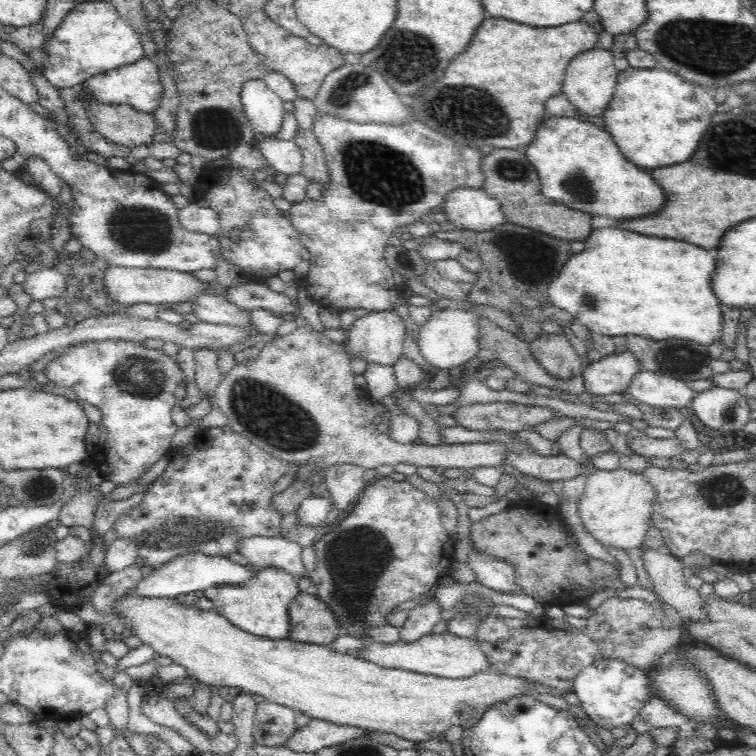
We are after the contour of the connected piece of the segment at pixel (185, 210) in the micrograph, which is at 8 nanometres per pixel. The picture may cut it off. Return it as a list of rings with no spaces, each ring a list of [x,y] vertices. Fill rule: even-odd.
[[[194,200],[179,209],[179,221],[182,228],[190,232],[209,234],[210,236],[217,235],[220,228],[218,213],[211,208],[200,206]]]

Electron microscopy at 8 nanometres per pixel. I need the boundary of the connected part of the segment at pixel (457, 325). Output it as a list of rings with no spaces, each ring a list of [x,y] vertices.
[[[451,305],[449,308],[443,309],[443,310],[435,310],[433,312],[430,320],[428,320],[428,322],[424,322],[424,324],[422,324],[422,327],[420,328],[420,333],[418,334],[417,343],[419,344],[420,352],[422,353],[422,356],[426,360],[427,366],[431,367],[431,369],[433,369],[433,371],[436,371],[438,368],[440,368],[440,370],[444,370],[444,368],[453,368],[453,374],[454,374],[455,367],[460,367],[465,362],[468,362],[468,360],[470,360],[471,358],[476,357],[478,354],[478,351],[482,348],[481,343],[480,343],[481,336],[480,336],[480,331],[479,331],[480,318],[482,318],[482,317],[480,317],[480,315],[476,315],[476,313],[466,311],[465,309],[462,309],[462,308],[456,308],[454,305]]]

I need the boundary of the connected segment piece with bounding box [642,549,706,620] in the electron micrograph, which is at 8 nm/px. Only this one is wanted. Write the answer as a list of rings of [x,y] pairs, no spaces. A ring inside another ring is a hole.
[[[644,549],[642,554],[642,561],[648,577],[654,586],[654,594],[659,600],[670,604],[672,608],[676,608],[681,618],[689,618],[690,620],[706,620],[706,613],[704,613],[704,597],[696,588],[691,588],[687,584],[687,578],[684,576],[683,565],[681,560],[672,555],[666,550]]]

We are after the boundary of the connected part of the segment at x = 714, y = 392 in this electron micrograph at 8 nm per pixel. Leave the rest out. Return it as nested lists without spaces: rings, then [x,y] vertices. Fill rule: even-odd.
[[[714,385],[696,392],[691,407],[704,426],[716,431],[740,430],[752,420],[748,398],[743,390]]]

